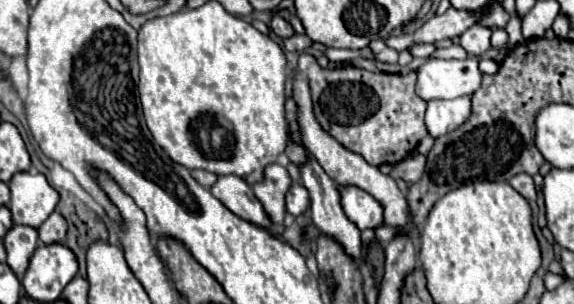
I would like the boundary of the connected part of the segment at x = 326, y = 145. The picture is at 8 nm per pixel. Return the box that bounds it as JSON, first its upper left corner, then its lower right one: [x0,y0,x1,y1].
[292,73,410,225]

